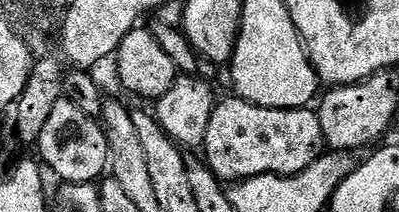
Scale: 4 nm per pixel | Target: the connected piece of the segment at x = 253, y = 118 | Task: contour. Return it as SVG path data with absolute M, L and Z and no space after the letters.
M230 97L216 105L201 147L207 166L220 182L238 184L262 174L300 174L324 153L321 120L314 109L274 110Z

